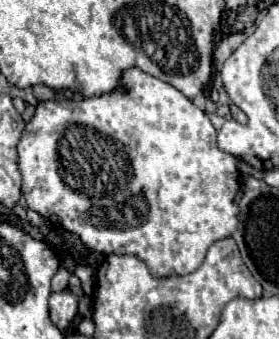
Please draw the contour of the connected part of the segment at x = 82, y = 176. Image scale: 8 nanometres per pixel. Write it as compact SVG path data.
M131 68L121 78L123 86L127 90L115 90L109 94L103 94L99 98L85 98L85 100L47 100L39 102L35 116L31 122L25 124L21 142L17 146L19 150L19 170L23 174L23 196L31 210L41 214L43 218L61 224L67 232L77 234L81 242L99 254L129 254L137 256L149 266L151 276L163 278L163 276L183 276L189 272L195 272L201 262L205 260L207 248L223 238L229 238L237 230L237 218L239 208L235 204L235 196L239 192L239 170L237 170L237 158L219 150L217 146L217 132L211 124L211 120L205 116L203 110L199 110L189 98L185 98L177 88L171 84L165 84L163 80L157 80L153 76L145 76L139 68Z

